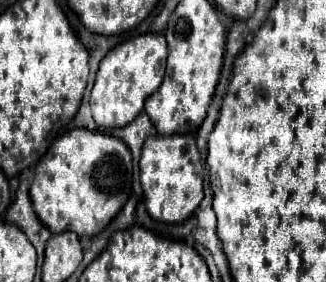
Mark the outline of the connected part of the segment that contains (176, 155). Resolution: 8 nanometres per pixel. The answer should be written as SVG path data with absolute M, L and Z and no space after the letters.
M192 134L150 136L142 146L140 158L140 182L144 190L148 214L166 224L180 224L188 220L204 198L202 192L202 164L196 140Z

